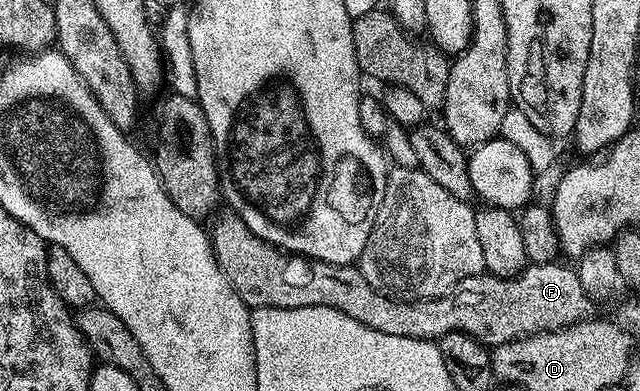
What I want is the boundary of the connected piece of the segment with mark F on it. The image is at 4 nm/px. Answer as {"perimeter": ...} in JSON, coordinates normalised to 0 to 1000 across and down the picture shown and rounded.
{"perimeter":[[[353,545],[355,550],[338,547],[334,552],[336,573],[327,581],[327,609],[330,614],[330,634],[336,650],[339,678],[345,688],[345,698],[352,698],[352,708],[358,719],[358,729],[370,749],[370,760],[377,760],[377,770],[389,790],[400,785],[438,785],[439,790],[464,790],[466,785],[513,785],[514,790],[527,790],[533,801],[539,801],[545,811],[552,811],[552,821],[564,821],[564,831],[577,831],[577,841],[589,841],[589,852],[614,852],[614,862],[645,862],[647,867],[670,867],[684,872],[695,852],[708,852],[719,847],[733,862],[739,862],[747,877],[753,877],[763,893],[772,893],[798,877],[805,867],[820,867],[827,857],[841,857],[844,847],[875,847],[880,836],[888,836],[897,826],[909,826],[913,816],[925,803],[923,785],[927,770],[909,744],[908,719],[903,716],[903,698],[900,685],[892,678],[891,683],[878,683],[873,668],[861,673],[839,675],[831,673],[817,691],[811,703],[803,703],[800,714],[780,714],[773,703],[753,701],[733,708],[727,719],[720,719],[706,744],[698,754],[691,754],[686,765],[661,765],[656,770],[622,770],[613,765],[606,754],[597,754],[595,747],[586,744],[583,729],[577,729],[567,716],[567,701],[559,688],[559,680],[544,678],[534,683],[533,678],[520,678],[519,673],[503,673],[494,662],[478,662],[473,652],[458,652],[436,634],[420,627],[414,616],[408,616],[405,606],[386,583],[383,570],[366,545]]]}

